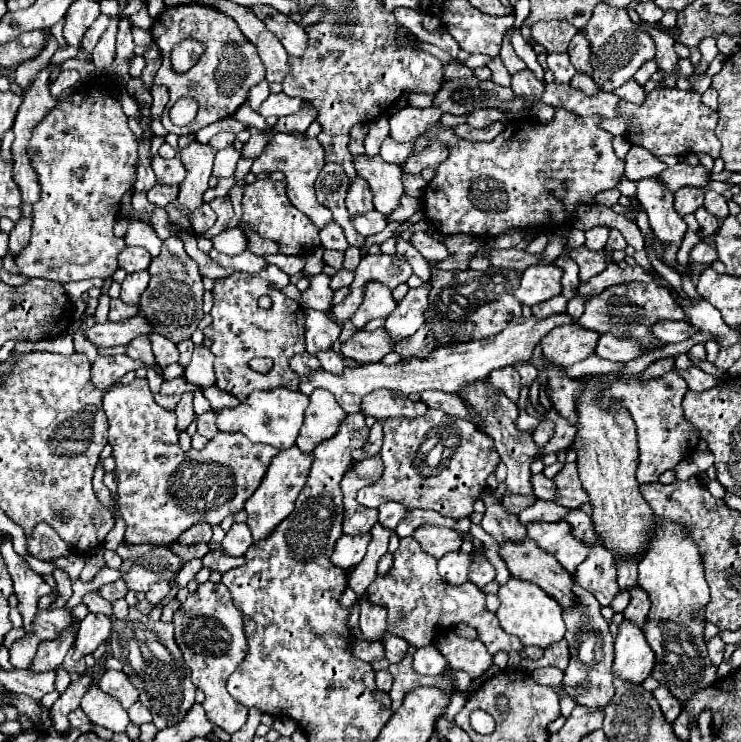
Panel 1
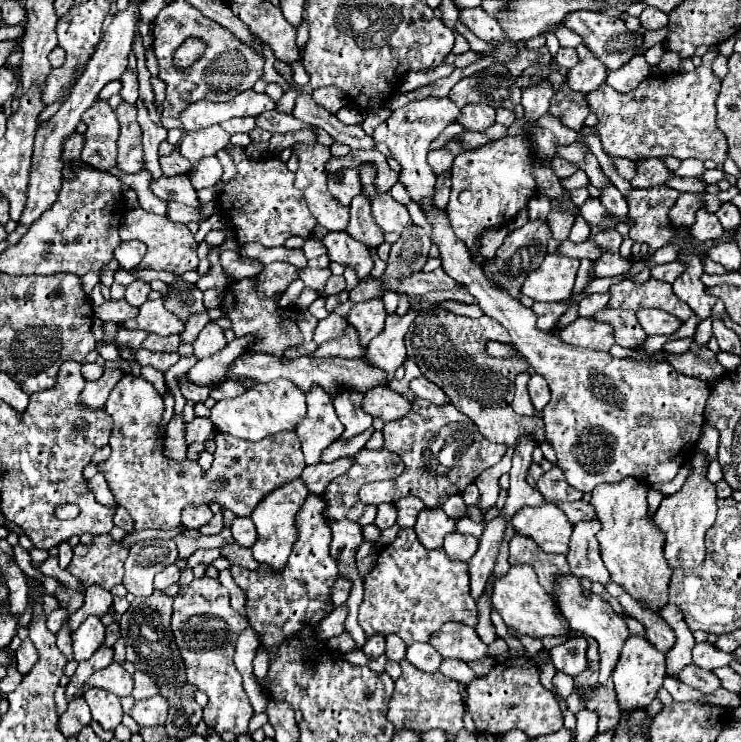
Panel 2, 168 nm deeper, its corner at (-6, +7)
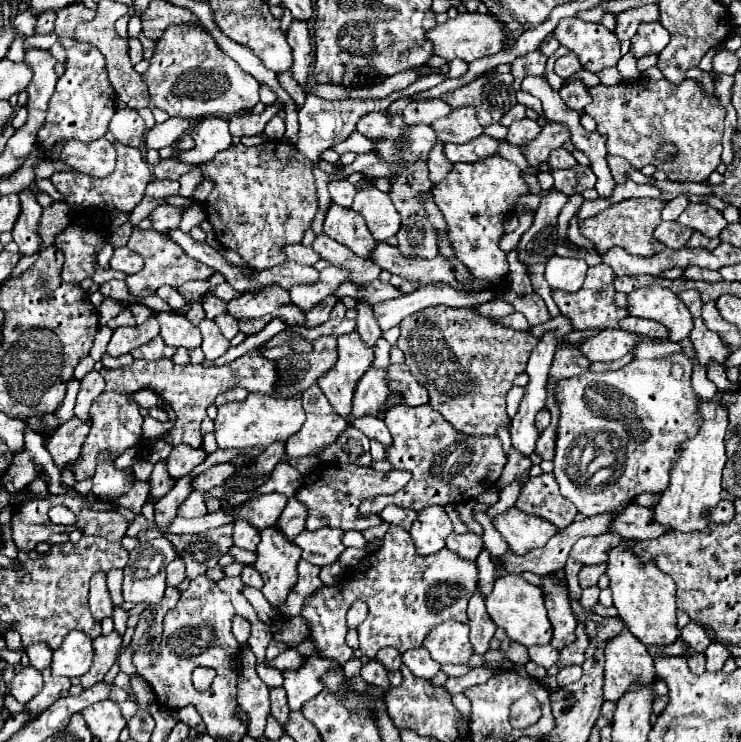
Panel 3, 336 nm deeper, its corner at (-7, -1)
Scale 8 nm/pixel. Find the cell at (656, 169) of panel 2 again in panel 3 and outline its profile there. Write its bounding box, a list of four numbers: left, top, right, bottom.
[608,156,632,184]

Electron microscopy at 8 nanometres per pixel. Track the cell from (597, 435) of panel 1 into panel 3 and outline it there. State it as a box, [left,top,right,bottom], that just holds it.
[608,540,680,646]

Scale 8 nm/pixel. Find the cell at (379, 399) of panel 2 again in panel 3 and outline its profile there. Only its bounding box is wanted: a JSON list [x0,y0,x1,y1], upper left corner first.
[352,416,392,446]

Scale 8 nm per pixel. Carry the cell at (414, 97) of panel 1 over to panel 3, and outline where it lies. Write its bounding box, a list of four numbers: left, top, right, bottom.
[512,50,548,90]

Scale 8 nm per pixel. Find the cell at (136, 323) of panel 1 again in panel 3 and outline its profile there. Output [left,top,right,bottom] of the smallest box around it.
[156,312,200,348]

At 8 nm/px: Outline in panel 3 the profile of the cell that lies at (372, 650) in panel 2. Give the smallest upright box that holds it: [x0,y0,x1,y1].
[362,660,390,690]

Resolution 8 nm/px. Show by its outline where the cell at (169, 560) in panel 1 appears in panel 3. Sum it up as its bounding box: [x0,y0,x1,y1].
[122,536,176,604]

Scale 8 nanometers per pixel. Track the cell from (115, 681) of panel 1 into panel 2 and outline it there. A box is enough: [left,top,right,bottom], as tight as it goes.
[83,662,133,696]

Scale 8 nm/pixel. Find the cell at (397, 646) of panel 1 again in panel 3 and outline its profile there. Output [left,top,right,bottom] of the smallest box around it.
[376,646,402,670]

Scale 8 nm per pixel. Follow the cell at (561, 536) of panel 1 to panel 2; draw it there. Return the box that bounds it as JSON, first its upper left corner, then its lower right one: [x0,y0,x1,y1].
[511,504,573,554]

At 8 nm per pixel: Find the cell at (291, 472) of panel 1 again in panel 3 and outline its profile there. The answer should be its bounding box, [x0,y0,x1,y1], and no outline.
[254,528,302,606]

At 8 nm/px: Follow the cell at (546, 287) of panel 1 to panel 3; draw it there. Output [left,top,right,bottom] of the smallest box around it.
[544,256,588,292]

